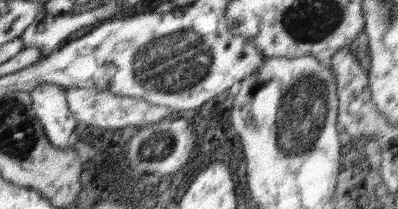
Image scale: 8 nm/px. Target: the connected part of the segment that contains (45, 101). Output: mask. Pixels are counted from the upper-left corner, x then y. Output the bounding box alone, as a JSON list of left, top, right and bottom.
[31,83,78,149]

